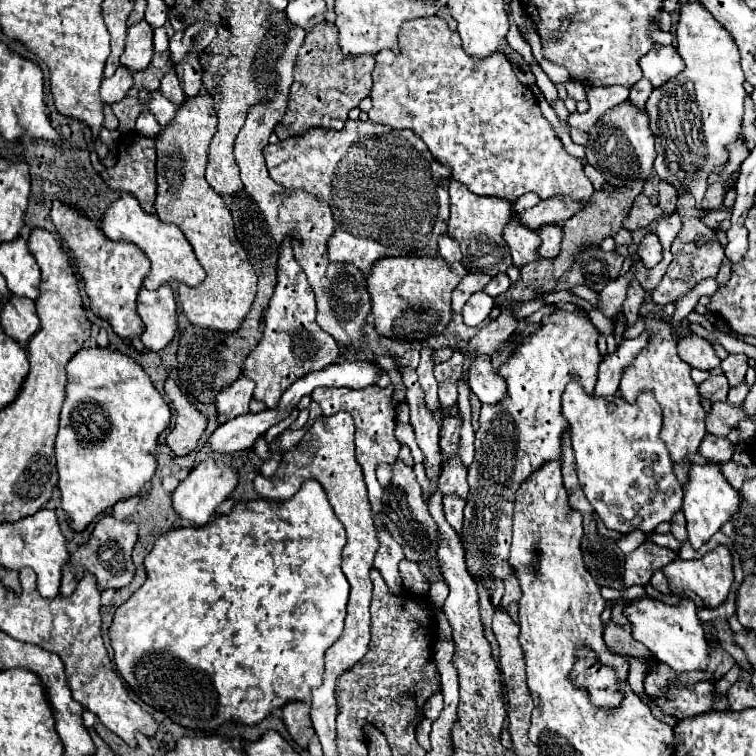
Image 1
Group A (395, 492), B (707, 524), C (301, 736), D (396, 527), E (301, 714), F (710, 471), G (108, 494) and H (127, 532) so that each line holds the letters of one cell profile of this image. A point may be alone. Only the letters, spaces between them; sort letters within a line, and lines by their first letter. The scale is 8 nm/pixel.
A D
B F
C E
G
H

